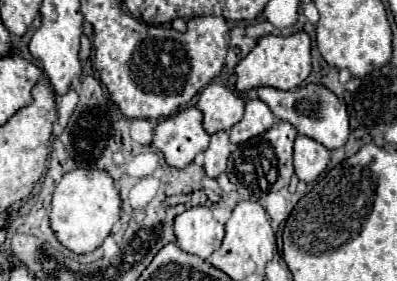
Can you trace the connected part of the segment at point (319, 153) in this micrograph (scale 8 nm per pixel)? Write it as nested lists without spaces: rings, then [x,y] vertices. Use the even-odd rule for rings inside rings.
[[[297,136],[295,140],[295,174],[303,182],[313,182],[329,164],[331,152],[307,136]]]

